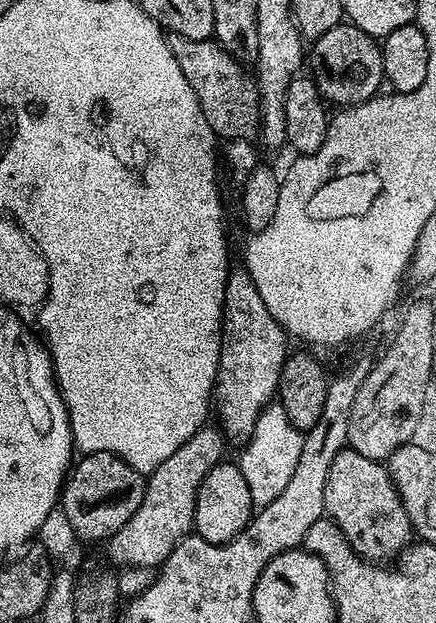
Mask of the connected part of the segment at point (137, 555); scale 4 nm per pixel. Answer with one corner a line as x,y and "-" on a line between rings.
203,425
193,436
168,460
160,464
153,474
146,478
146,491
144,500
140,500
140,508
124,524
124,528
117,530
108,539
110,546
110,558
118,566
154,566
161,567
168,556
181,544
194,528
194,509
196,508
196,496
200,484
208,476
212,467
223,461
222,442
224,435
221,429
213,425

